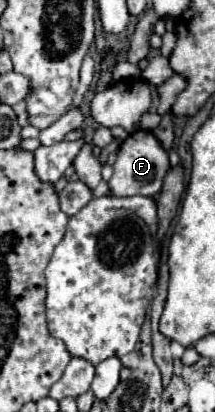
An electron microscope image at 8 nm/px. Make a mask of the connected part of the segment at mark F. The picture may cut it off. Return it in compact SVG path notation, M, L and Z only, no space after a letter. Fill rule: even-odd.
M134 131L128 135L128 139L120 145L118 159L114 163L114 175L108 181L110 191L116 197L130 197L130 195L156 195L162 187L162 179L168 173L168 153L162 149L160 141L154 137L152 131Z

